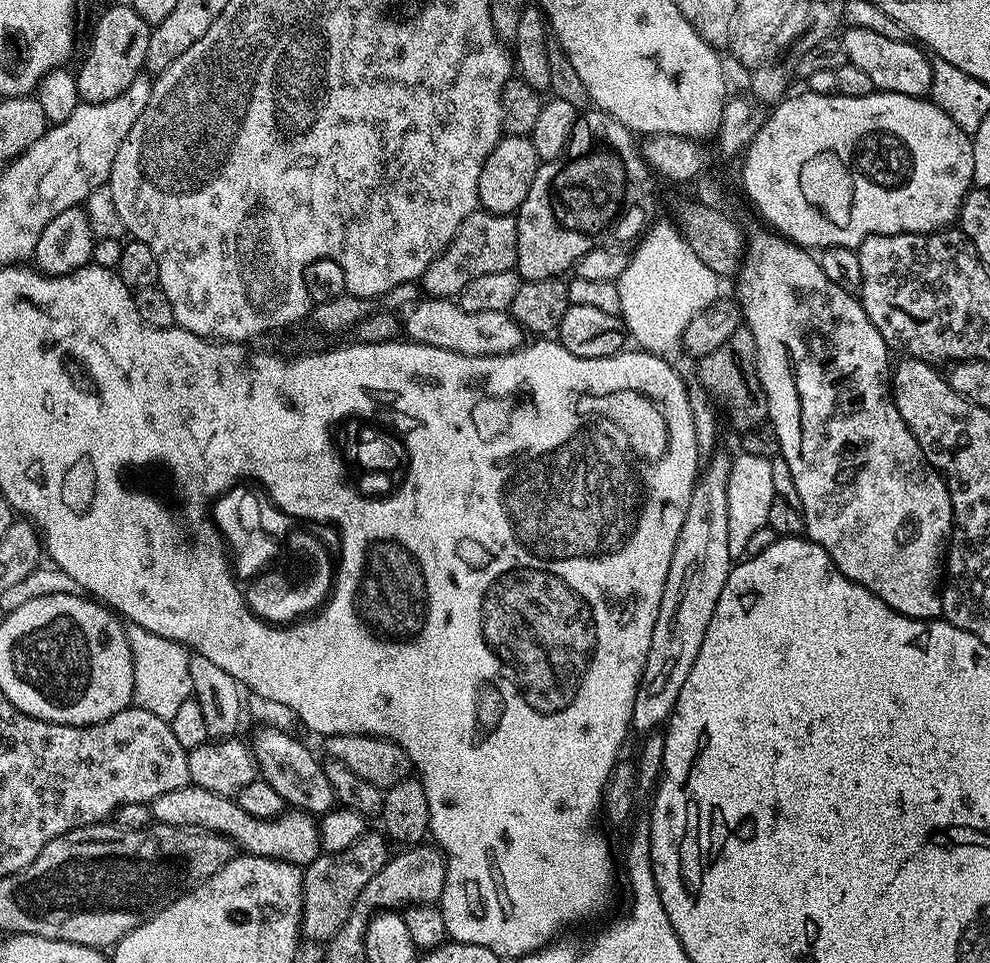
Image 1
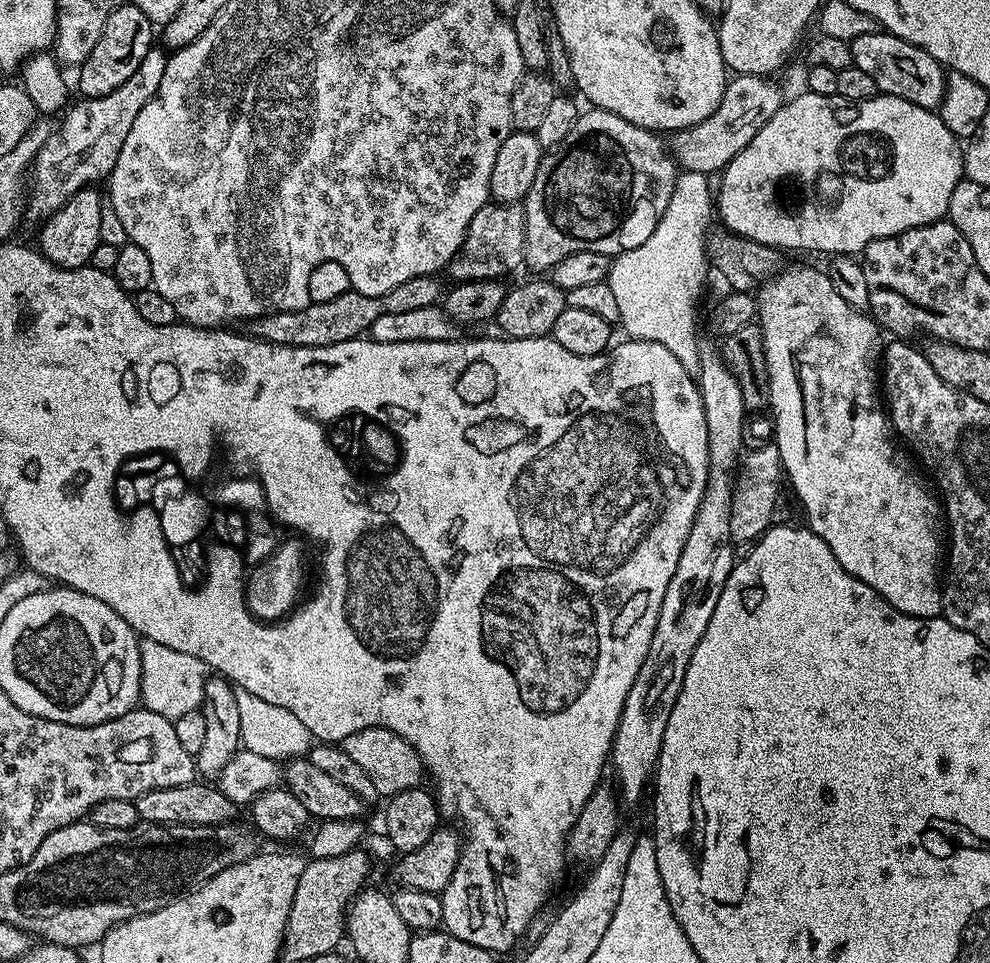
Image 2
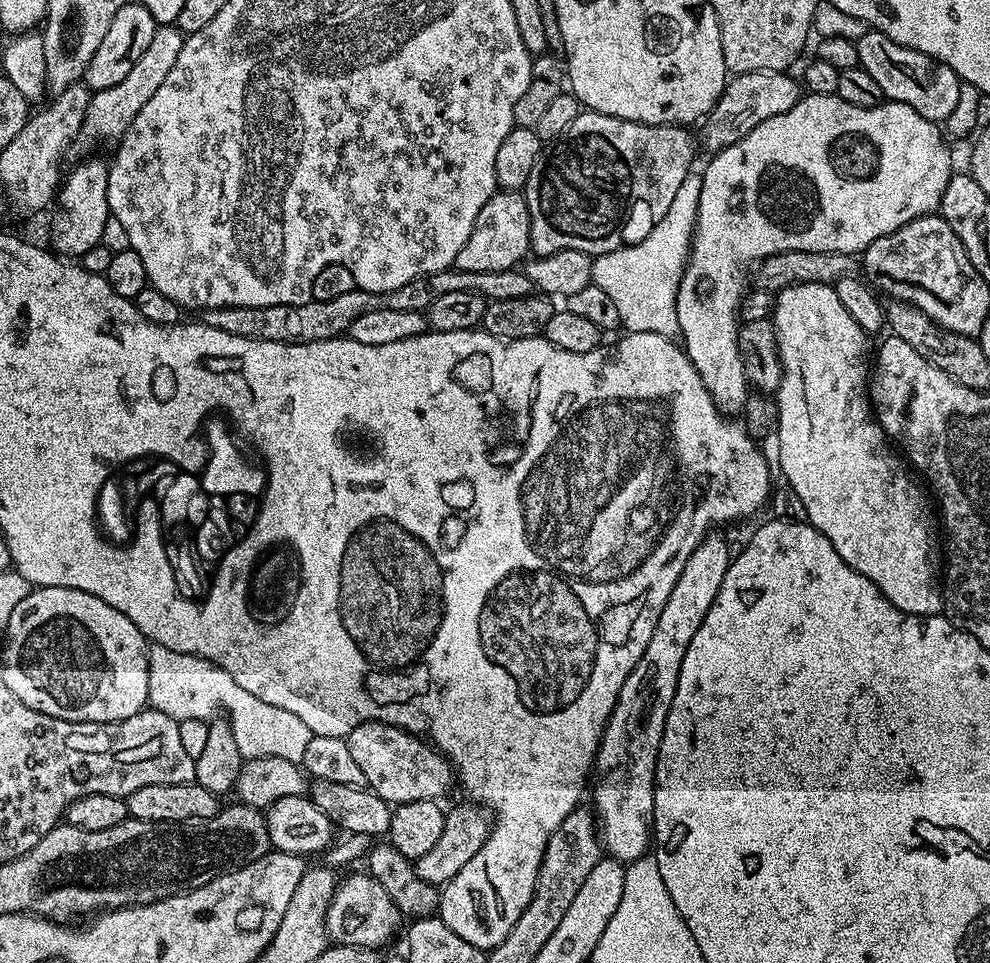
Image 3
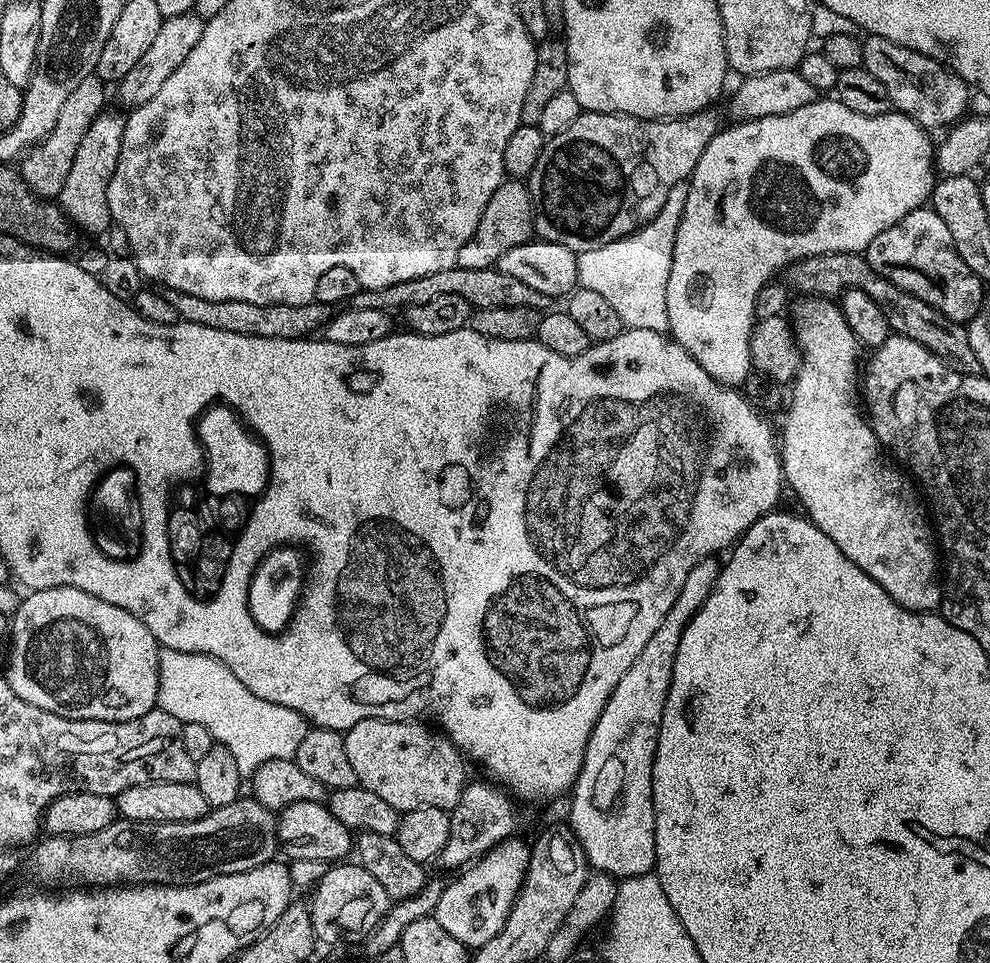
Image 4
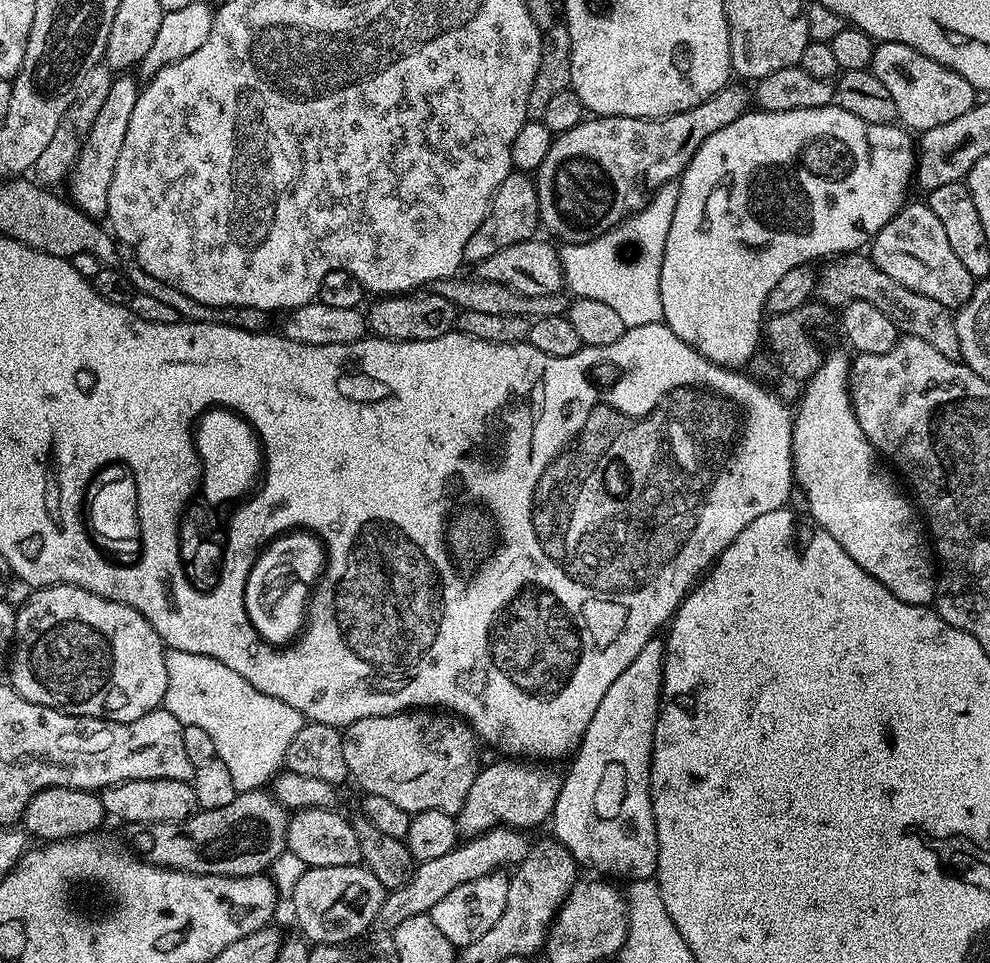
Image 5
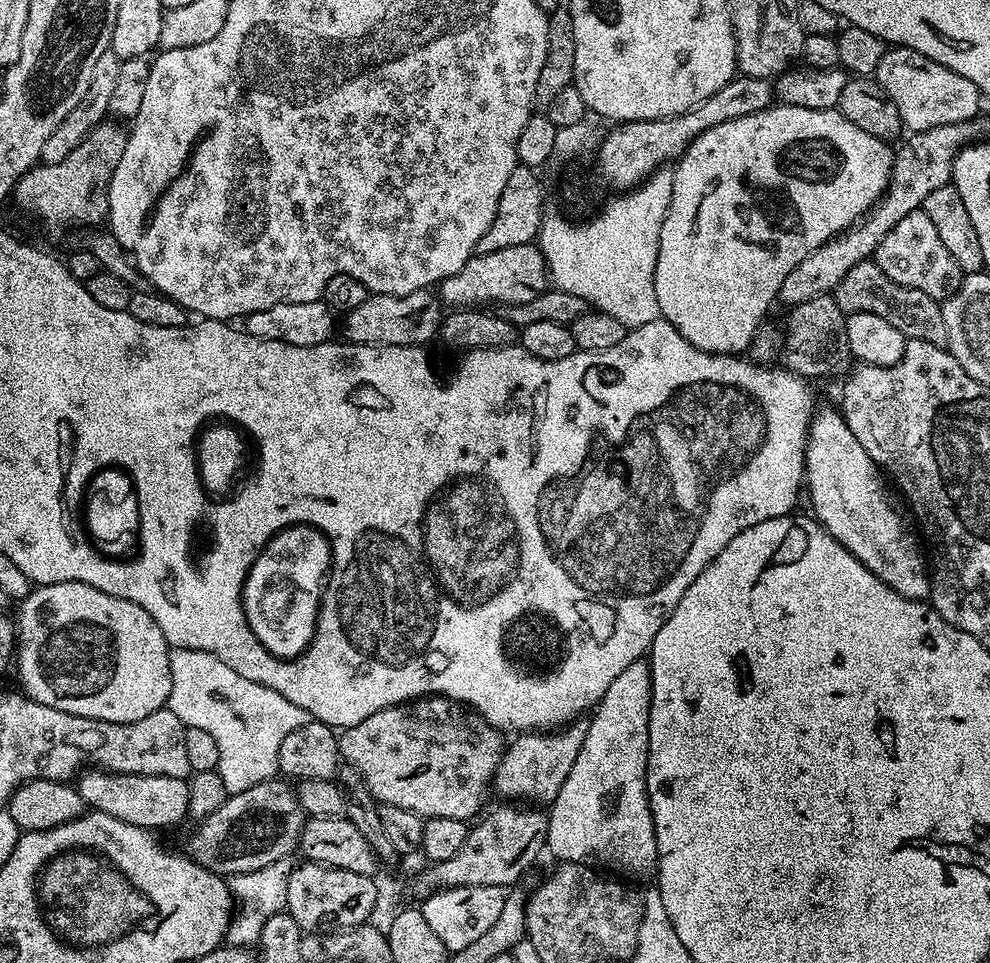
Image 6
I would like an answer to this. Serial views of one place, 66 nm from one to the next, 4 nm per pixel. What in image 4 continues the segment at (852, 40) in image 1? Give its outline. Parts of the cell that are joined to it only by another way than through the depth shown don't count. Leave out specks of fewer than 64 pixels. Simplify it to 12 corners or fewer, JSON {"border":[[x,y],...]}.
{"border":[[881,36],[862,66],[892,108],[925,130],[969,111],[970,85],[941,61]]}

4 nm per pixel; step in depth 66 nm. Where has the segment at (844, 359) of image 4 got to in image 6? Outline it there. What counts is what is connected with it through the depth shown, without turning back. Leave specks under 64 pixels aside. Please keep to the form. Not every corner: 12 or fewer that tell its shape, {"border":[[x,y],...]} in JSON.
{"border":[[819,409],[804,446],[815,519],[907,600],[926,556],[843,412]]}

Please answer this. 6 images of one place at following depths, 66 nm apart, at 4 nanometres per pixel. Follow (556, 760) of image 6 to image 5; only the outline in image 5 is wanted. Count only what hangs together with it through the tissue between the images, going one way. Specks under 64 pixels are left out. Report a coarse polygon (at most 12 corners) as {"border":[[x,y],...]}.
{"border":[[485,763],[455,813],[465,837],[547,825],[563,775]]}

